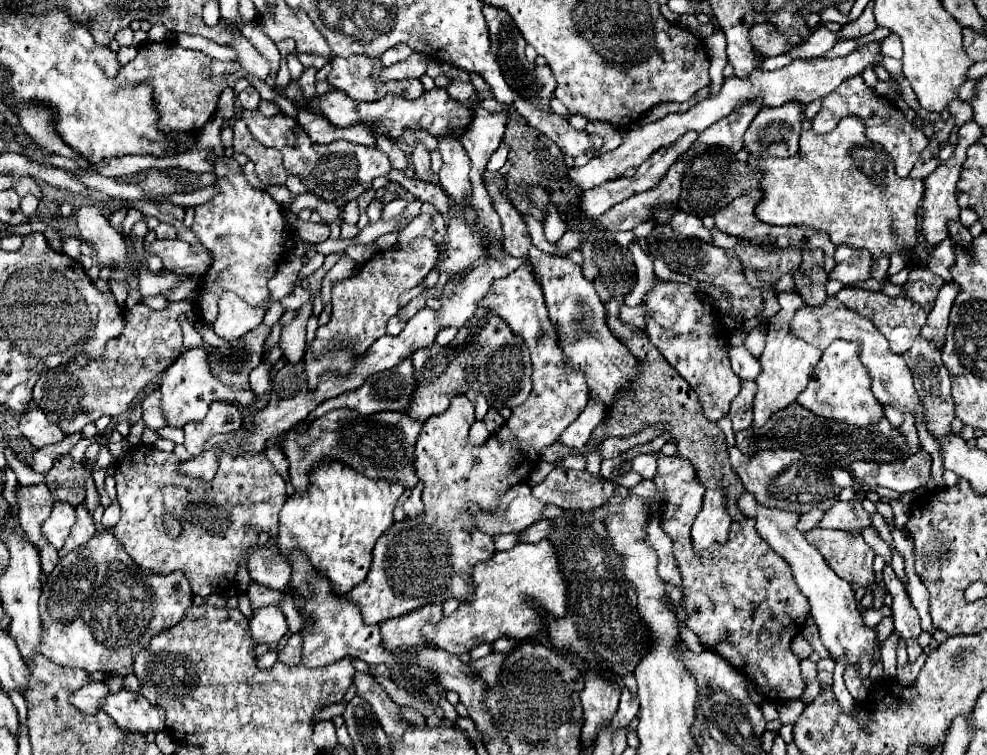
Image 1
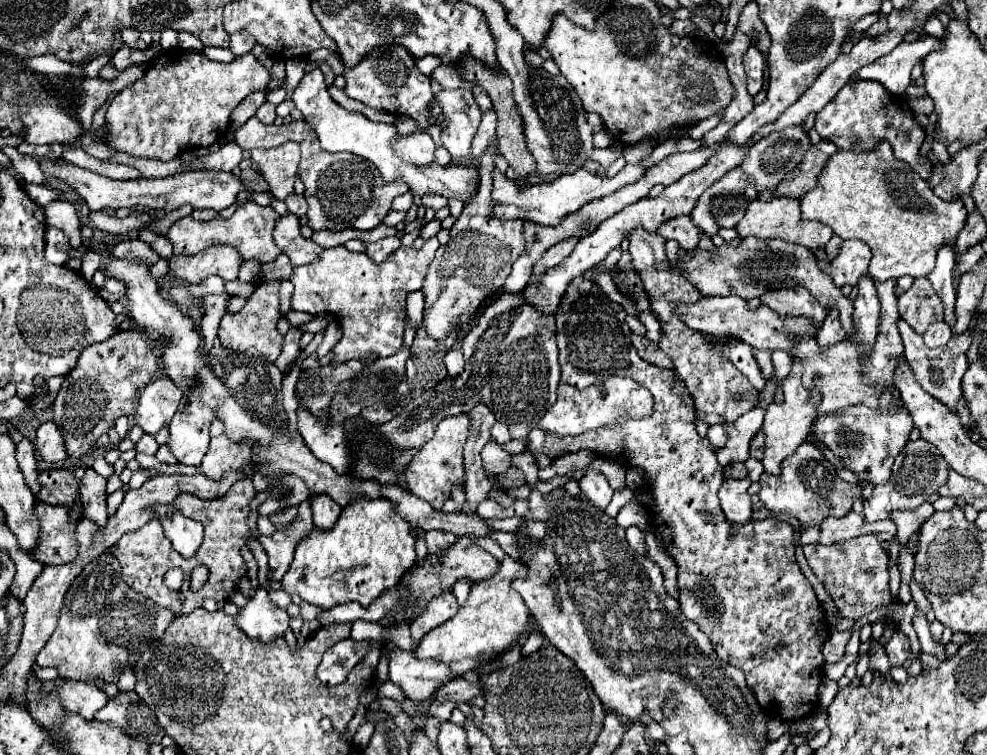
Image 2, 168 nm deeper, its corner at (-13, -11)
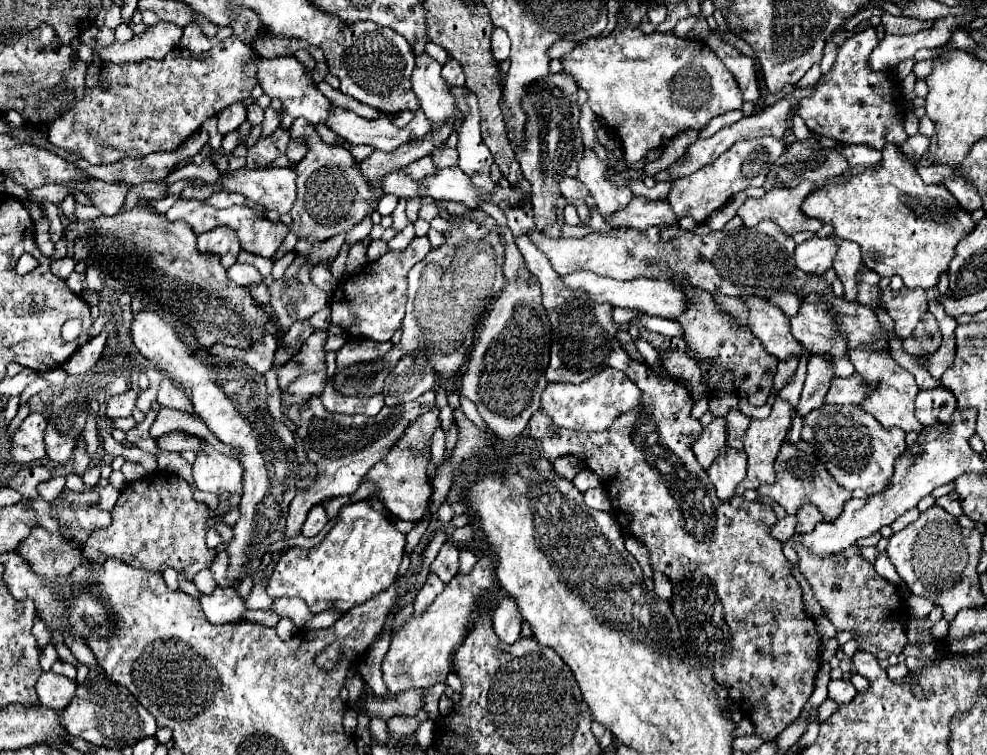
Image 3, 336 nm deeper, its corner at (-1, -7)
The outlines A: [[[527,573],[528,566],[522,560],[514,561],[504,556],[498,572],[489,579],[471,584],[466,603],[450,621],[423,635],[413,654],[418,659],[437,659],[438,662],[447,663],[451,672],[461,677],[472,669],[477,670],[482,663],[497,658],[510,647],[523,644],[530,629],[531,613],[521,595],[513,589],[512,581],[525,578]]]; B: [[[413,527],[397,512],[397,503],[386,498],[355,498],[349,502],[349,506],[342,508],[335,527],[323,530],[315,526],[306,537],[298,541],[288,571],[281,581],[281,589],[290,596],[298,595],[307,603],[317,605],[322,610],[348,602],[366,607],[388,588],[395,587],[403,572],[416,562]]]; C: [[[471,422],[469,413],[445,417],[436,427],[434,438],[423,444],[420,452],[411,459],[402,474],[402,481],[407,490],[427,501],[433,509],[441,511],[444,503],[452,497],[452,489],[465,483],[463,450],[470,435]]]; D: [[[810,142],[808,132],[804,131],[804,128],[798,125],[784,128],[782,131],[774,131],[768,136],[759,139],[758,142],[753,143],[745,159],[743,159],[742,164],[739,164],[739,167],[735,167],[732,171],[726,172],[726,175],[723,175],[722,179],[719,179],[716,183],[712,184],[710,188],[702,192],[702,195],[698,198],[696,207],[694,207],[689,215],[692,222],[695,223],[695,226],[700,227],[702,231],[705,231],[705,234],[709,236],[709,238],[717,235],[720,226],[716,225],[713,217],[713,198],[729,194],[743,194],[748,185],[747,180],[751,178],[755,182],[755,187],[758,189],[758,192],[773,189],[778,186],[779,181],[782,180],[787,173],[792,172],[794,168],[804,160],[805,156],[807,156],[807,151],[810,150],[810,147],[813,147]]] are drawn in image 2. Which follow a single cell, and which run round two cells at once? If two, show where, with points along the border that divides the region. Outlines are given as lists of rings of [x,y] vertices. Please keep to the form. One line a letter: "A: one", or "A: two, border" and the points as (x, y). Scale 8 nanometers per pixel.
A: one
B: one
C: one
D: one

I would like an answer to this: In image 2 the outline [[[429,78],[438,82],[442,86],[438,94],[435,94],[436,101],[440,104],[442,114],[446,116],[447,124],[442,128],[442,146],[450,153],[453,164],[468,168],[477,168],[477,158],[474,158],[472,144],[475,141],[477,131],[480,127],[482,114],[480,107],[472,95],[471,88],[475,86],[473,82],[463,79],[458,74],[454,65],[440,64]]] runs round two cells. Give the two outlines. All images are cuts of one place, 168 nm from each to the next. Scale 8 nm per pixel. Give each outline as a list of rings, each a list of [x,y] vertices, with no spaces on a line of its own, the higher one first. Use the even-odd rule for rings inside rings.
[[[440,64],[440,66],[430,74],[429,78],[434,82],[438,82],[439,86],[442,86],[443,89],[448,90],[458,88],[471,90],[471,88],[475,86],[473,82],[467,81],[461,77],[454,65]]]
[[[458,88],[441,89],[435,94],[447,124],[442,128],[442,146],[450,153],[453,164],[477,168],[472,144],[480,127],[482,114],[471,90]]]

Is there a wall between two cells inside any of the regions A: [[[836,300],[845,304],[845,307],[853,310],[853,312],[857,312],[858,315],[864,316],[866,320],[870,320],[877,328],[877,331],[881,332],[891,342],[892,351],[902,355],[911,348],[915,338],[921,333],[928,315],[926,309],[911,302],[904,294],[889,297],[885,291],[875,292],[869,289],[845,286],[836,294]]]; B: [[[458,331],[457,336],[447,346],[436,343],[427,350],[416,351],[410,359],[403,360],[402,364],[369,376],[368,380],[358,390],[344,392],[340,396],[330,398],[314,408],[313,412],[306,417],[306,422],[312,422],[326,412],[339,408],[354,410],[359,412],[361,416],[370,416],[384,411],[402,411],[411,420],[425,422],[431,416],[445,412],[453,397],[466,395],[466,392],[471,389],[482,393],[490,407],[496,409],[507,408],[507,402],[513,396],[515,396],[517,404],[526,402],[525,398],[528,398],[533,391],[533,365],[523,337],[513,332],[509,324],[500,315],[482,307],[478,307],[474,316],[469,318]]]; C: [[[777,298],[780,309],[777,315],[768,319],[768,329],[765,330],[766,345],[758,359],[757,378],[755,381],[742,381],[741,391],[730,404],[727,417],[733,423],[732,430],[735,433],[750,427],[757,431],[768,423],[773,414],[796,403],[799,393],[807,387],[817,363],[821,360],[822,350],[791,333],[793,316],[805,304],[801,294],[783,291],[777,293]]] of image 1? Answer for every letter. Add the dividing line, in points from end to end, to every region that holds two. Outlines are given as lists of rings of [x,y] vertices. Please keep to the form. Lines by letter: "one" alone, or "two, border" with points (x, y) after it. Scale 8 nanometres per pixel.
A: one
B: two, border (409, 359), (412, 361), (414, 388), (409, 396), (408, 403), (402, 411)
C: two, border (754, 381), (754, 394), (750, 411), (751, 426)

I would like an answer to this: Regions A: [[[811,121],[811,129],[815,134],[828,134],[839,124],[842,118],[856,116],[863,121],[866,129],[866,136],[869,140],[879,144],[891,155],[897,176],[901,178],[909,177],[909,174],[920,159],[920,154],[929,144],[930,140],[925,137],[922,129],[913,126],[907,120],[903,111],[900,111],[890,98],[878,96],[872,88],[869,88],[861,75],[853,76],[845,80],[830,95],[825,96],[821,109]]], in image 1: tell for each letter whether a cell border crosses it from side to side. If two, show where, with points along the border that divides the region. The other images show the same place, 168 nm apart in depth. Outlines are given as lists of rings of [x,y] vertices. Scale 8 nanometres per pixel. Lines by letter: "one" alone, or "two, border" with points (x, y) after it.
A: one

